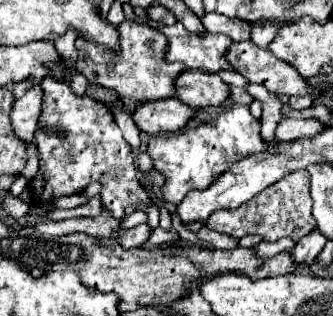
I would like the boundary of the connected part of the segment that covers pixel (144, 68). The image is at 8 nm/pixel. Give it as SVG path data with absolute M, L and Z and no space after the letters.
M124 20L118 26L118 32L120 32L118 52L78 37L75 41L78 50L76 60L78 72L84 74L90 84L102 84L106 88L114 88L120 96L132 98L136 102L174 96L174 78L184 70L184 64L164 60L166 52L164 34L150 28L148 24L138 24L134 20Z

